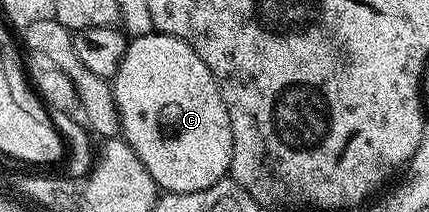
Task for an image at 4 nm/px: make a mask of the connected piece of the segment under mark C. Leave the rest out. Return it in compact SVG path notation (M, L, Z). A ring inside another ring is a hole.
M157 32L130 38L112 85L121 137L125 138L132 152L136 152L140 164L144 164L159 191L172 194L200 192L229 175L234 145L228 108L212 72L208 72L204 60L192 52L187 42Z

